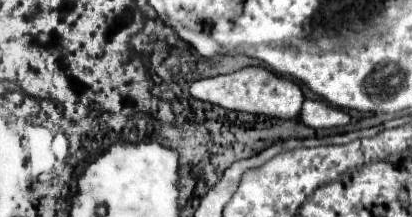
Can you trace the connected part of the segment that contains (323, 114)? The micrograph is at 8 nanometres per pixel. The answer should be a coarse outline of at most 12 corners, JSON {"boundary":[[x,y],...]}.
{"boundary":[[307,99],[299,117],[309,127],[351,121],[345,109]]}

